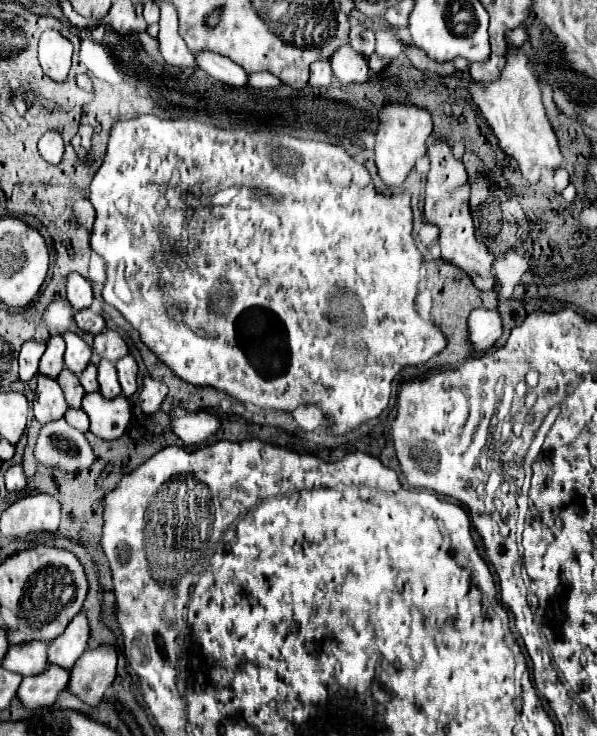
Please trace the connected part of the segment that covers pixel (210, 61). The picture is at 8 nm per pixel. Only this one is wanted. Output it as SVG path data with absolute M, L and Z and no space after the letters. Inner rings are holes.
M196 52L198 68L208 72L212 78L230 84L230 86L246 86L246 72L244 68L236 66L232 60L214 54L214 52Z

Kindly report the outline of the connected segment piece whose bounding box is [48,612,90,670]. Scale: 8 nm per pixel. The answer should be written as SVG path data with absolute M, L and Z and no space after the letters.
M80 612L74 616L68 628L48 644L48 664L56 664L64 670L70 670L72 664L88 648L88 636L90 636L88 620L86 614Z

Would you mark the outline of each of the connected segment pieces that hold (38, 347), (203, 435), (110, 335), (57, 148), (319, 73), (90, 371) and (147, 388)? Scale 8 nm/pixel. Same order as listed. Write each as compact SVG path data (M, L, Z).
M28 340L22 344L20 356L18 356L18 364L20 364L20 380L28 382L30 378L36 376L38 372L38 362L42 358L46 350L46 344L36 342L36 340Z
M190 412L186 416L174 416L170 420L172 432L188 446L206 442L220 428L220 420L208 412Z
M102 330L100 334L94 336L94 352L110 362L118 362L120 358L124 358L128 354L128 346L122 340L122 336L116 330Z
M46 132L40 142L38 142L38 152L40 156L50 162L50 164L58 164L64 156L64 142L62 142L62 136L58 132Z
M318 60L310 66L310 86L316 86L316 88L326 88L330 86L332 82L332 68L330 68L330 62L328 60Z
M88 364L88 368L78 376L80 384L86 392L96 392L98 390L98 380L96 380L96 366Z
M146 378L142 392L140 392L140 408L146 414L154 414L160 408L166 394L168 394L168 388L162 382L158 382L154 378Z

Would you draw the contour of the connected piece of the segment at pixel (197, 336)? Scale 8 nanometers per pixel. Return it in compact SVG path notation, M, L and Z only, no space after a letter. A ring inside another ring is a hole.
M148 114L148 116L138 116L138 118L132 118L132 120L118 120L118 122L112 126L110 142L108 142L108 152L106 152L106 156L104 156L104 162L102 162L102 166L96 170L96 174L94 174L92 182L90 182L90 188L88 188L88 200L92 202L92 206L94 206L94 210L96 210L96 220L94 220L94 228L92 228L92 234L90 234L90 248L92 248L92 252L96 252L96 254L106 262L106 266L108 266L108 270L106 270L106 284L104 284L104 290L102 290L104 302L110 304L110 306L114 306L114 308L132 324L132 328L140 334L140 340L146 344L146 348L152 350L152 352L156 354L156 358L162 360L180 380L184 380L184 382L188 382L188 384L192 384L192 386L210 386L210 388L214 388L214 390L220 390L220 392L226 392L226 394L234 396L234 398L240 400L242 404L252 404L252 406L258 406L258 408L262 408L262 410L292 412L292 410L296 410L298 406L304 406L304 404L320 406L320 410L324 412L324 418L326 418L326 422L328 422L330 432L332 432L334 436L340 436L340 434L352 432L352 430L356 430L360 424L364 424L364 422L368 422L368 420L380 416L382 410L388 406L392 380L398 376L398 372L400 372L404 366L424 364L424 362L430 360L434 354L442 352L442 350L446 348L446 336L444 336L444 332L440 332L440 330L436 328L434 322L422 320L420 314L418 314L418 310L416 310L416 294L418 294L418 282L420 282L422 252L416 248L416 242L414 242L414 238L412 238L410 192L390 194L390 187L389 194L380 192L374 184L370 172L366 170L366 166L364 166L364 164L358 164L342 146L326 144L326 142L316 142L316 140L302 140L302 138L292 140L292 138L294 138L294 136L288 136L288 134L284 134L284 132L274 132L274 130L272 130L272 132L270 132L270 130L256 130L256 132L246 132L246 130L224 130L224 128L216 128L216 126L212 126L212 124L208 124L208 122L198 122L198 120L162 120L162 118L152 116L152 114ZM188 188L200 188L200 190L198 190L200 194L216 194L216 192L222 192L222 190L228 190L228 188L230 188L230 192L228 192L228 198L224 198L224 200L220 198L220 206L198 206L198 208L192 208L192 210L212 210L212 212L210 212L208 216L204 216L202 222L198 224L198 222L194 222L194 218L192 218L192 210L186 206ZM176 194L184 194L180 206L176 206ZM170 216L182 218L182 224L188 226L190 238L196 236L196 238L192 238L192 244L194 244L196 248L194 248L194 250L188 250L188 252L190 252L190 254L188 254L188 256L190 256L190 264L188 264L188 262L182 264L182 266L180 266L180 264L168 264L166 270L164 270L164 258L176 258L176 254L174 254L172 250L166 250L166 248L162 246L162 236L160 236L160 230L166 228L168 222L172 220ZM142 232L150 232L150 234L156 232L156 236L150 236L148 242L142 242L142 240L140 240ZM296 244L304 244L304 248L308 248L308 252L302 252L302 258L308 256L308 262L302 264L302 266L300 266L300 262L296 262L296 256L292 254L292 248L296 248ZM190 266L196 266L196 268L198 268L198 276L200 276L200 278L190 278Z

